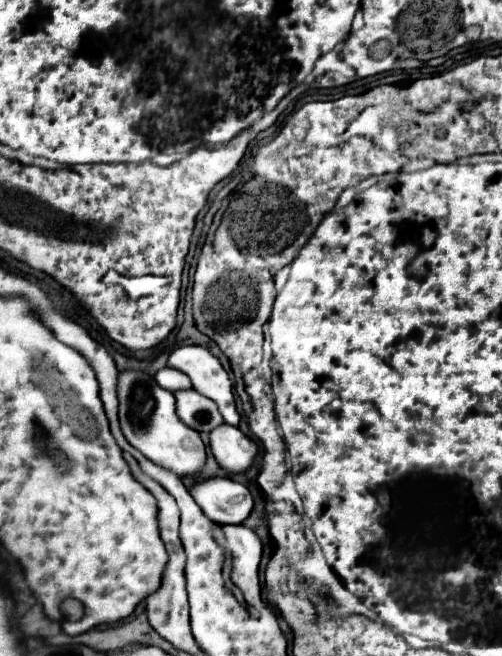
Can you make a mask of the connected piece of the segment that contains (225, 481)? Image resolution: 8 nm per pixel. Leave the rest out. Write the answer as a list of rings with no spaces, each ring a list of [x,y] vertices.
[[[210,477],[190,487],[190,495],[204,515],[214,523],[242,523],[252,507],[252,495],[246,485],[230,477]]]

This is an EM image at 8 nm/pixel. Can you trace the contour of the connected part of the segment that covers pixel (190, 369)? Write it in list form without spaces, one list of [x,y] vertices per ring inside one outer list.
[[[178,347],[176,351],[172,351],[168,367],[186,373],[192,381],[192,387],[218,405],[218,411],[228,425],[236,427],[240,423],[240,415],[234,405],[232,381],[218,357],[214,357],[206,347]]]

